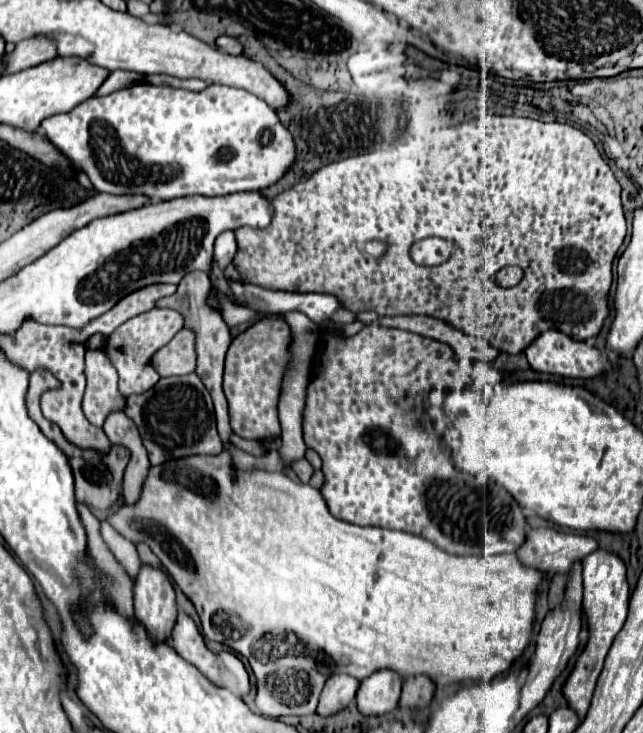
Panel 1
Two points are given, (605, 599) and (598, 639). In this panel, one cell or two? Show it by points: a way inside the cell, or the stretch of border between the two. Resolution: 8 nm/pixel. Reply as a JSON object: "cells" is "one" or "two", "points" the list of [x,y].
{"cells":"one","points":[[597,601],[599,627]]}

